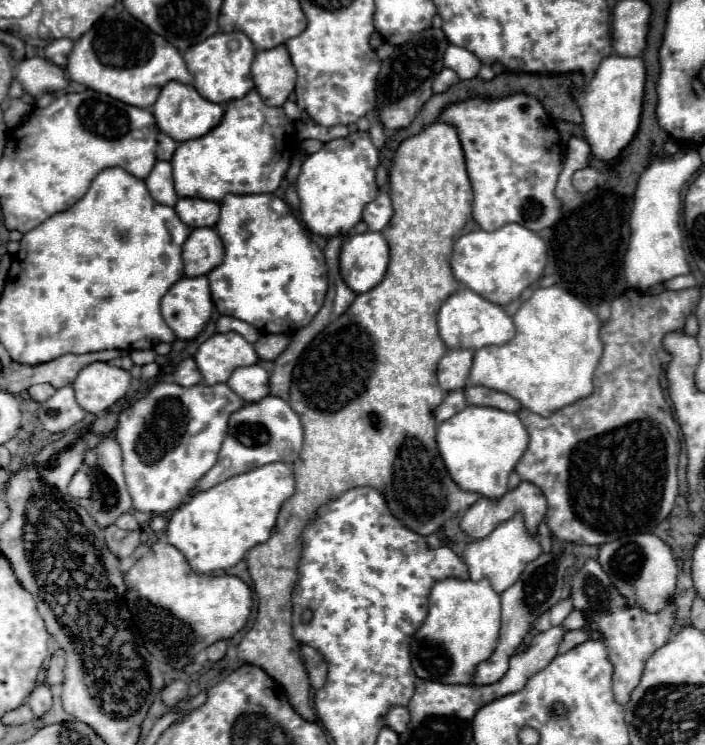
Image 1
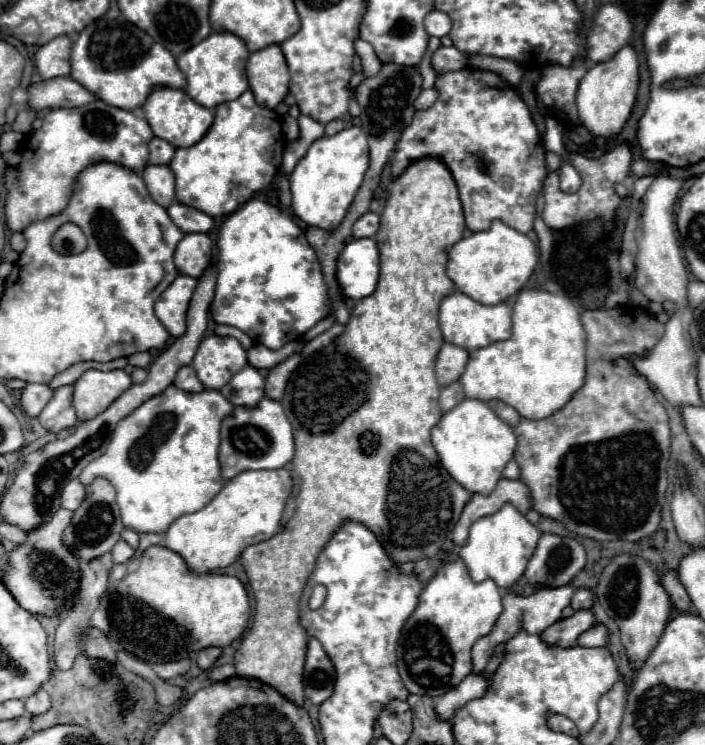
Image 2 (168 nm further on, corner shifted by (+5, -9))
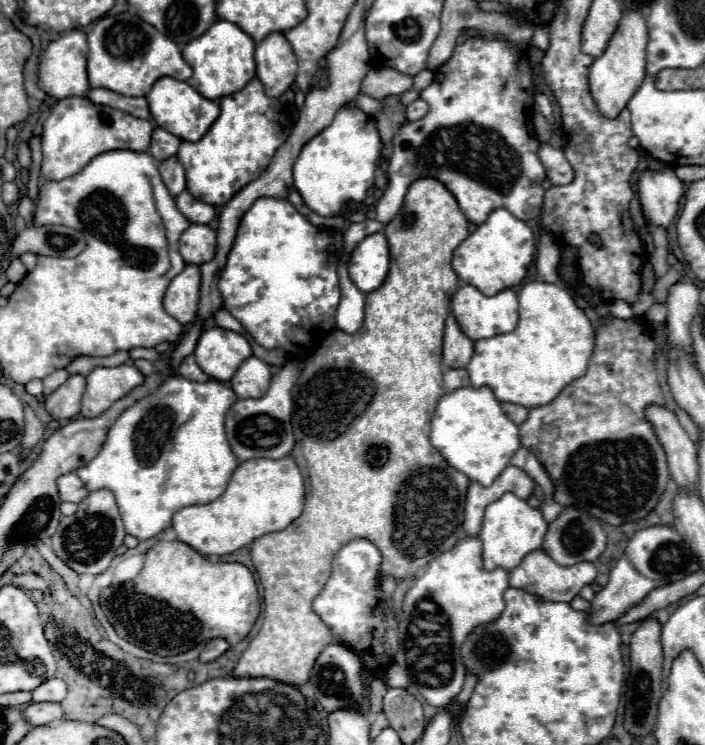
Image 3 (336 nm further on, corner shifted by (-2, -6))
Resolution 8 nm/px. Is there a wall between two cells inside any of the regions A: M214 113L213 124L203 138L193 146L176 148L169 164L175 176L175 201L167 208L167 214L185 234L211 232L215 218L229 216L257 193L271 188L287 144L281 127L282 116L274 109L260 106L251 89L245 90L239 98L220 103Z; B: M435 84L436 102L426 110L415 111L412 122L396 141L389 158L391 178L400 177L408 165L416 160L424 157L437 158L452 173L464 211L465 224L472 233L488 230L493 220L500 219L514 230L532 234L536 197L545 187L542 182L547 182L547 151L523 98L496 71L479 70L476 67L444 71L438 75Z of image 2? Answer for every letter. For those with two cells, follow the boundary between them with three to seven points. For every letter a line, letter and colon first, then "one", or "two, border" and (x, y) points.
A: two, border (175, 201), (177, 200), (200, 209), (213, 219)
B: one

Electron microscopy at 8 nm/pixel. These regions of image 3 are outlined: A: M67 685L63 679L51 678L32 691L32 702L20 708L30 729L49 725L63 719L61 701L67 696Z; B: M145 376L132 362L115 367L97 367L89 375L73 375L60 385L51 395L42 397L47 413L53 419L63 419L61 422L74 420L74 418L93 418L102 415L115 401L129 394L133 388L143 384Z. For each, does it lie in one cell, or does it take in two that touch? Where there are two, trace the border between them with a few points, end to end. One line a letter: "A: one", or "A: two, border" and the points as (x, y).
A: two, border (32, 702), (48, 701), (59, 704)
B: two, border (86, 377), (84, 391), (81, 396), (79, 416)

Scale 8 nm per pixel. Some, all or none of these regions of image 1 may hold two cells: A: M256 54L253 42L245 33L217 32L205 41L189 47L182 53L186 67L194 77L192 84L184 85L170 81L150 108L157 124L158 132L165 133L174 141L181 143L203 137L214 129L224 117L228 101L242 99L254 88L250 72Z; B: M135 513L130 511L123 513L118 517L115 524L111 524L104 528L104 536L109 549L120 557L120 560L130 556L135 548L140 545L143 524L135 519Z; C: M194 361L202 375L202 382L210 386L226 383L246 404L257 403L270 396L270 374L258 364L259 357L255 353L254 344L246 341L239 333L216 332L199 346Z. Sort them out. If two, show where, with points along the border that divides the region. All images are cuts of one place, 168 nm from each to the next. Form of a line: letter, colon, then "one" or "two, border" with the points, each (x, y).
A: two, border (192, 84), (206, 99), (224, 105)
B: two, border (114, 524), (129, 531), (141, 528)
C: two, border (257, 364), (238, 367), (226, 380), (227, 383)

